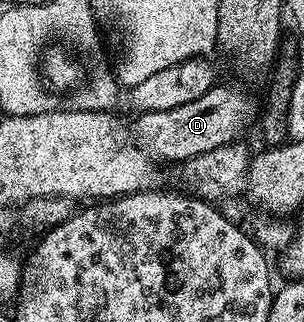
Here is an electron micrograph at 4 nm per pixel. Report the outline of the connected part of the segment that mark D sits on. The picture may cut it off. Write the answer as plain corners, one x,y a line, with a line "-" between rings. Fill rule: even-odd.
216,83
212,89
205,91
201,99
193,103
185,103
181,107
172,107
169,111
149,111
140,113
134,118
133,141
148,157
158,159
164,157
167,161
182,163
191,157
205,155
205,151
213,151
213,147
229,145
240,140
239,137
247,129
247,124
254,122
257,117
257,105
255,101
239,85
223,85

